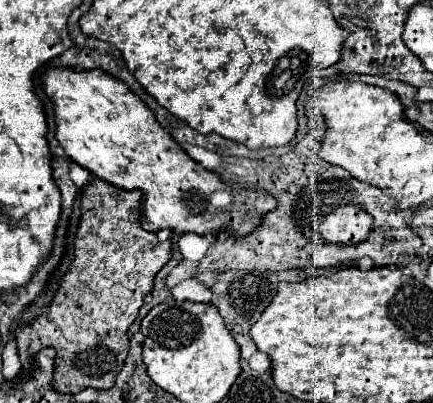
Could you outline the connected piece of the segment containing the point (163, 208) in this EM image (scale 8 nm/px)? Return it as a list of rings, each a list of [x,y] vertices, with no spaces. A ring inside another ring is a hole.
[[[65,67],[47,69],[41,75],[45,95],[53,101],[55,113],[55,139],[63,151],[87,169],[119,189],[143,191],[143,217],[141,223],[147,231],[171,229],[175,233],[207,235],[213,229],[223,229],[227,235],[251,233],[263,213],[275,209],[275,199],[265,191],[245,191],[229,187],[219,181],[217,173],[203,169],[191,161],[179,143],[151,117],[141,99],[123,85],[123,81],[103,71],[73,71]],[[63,89],[67,93],[63,95]],[[231,189],[233,201],[219,209],[209,203],[211,193]]]

